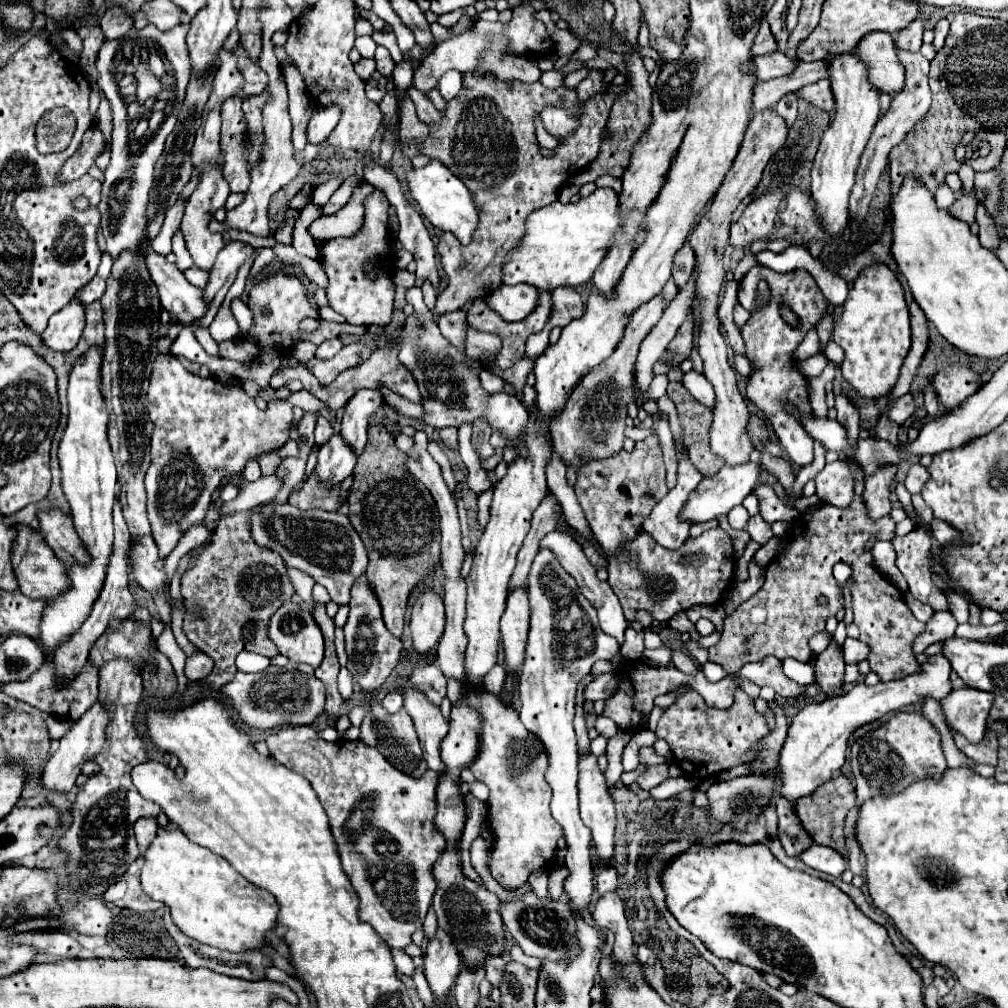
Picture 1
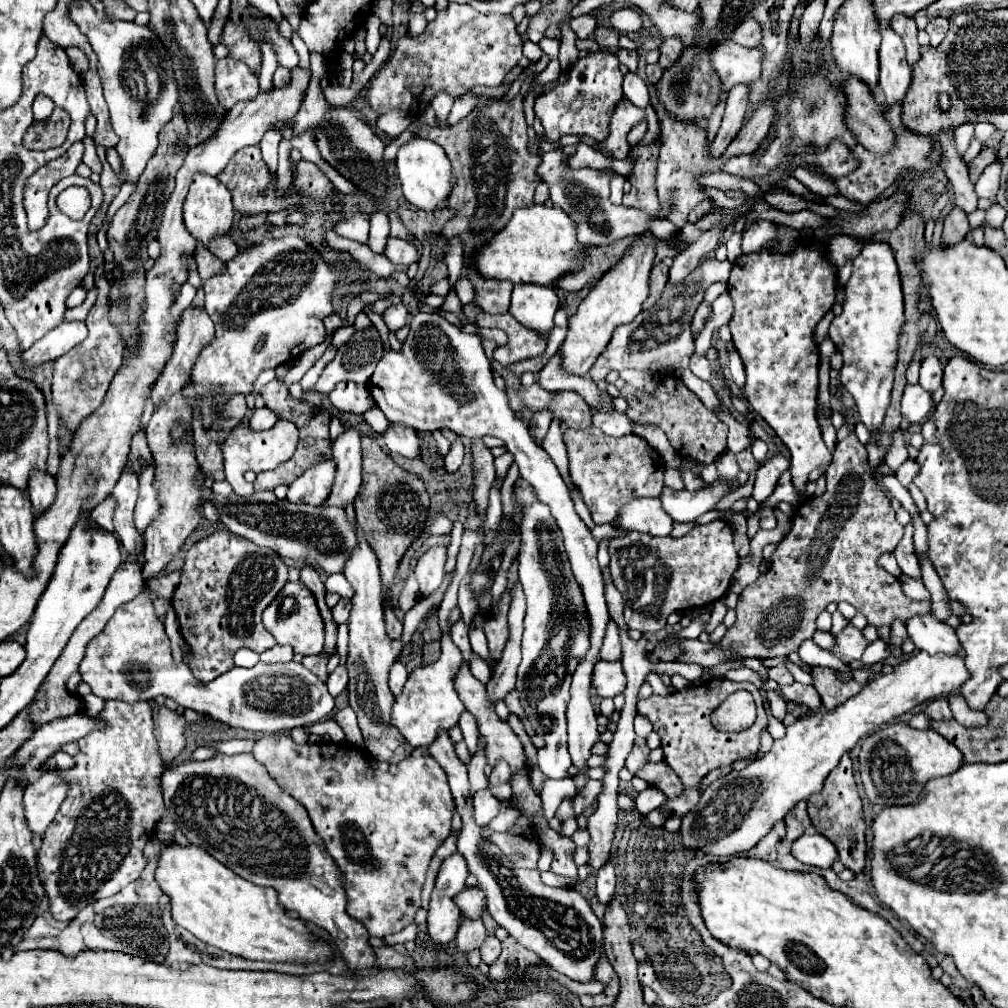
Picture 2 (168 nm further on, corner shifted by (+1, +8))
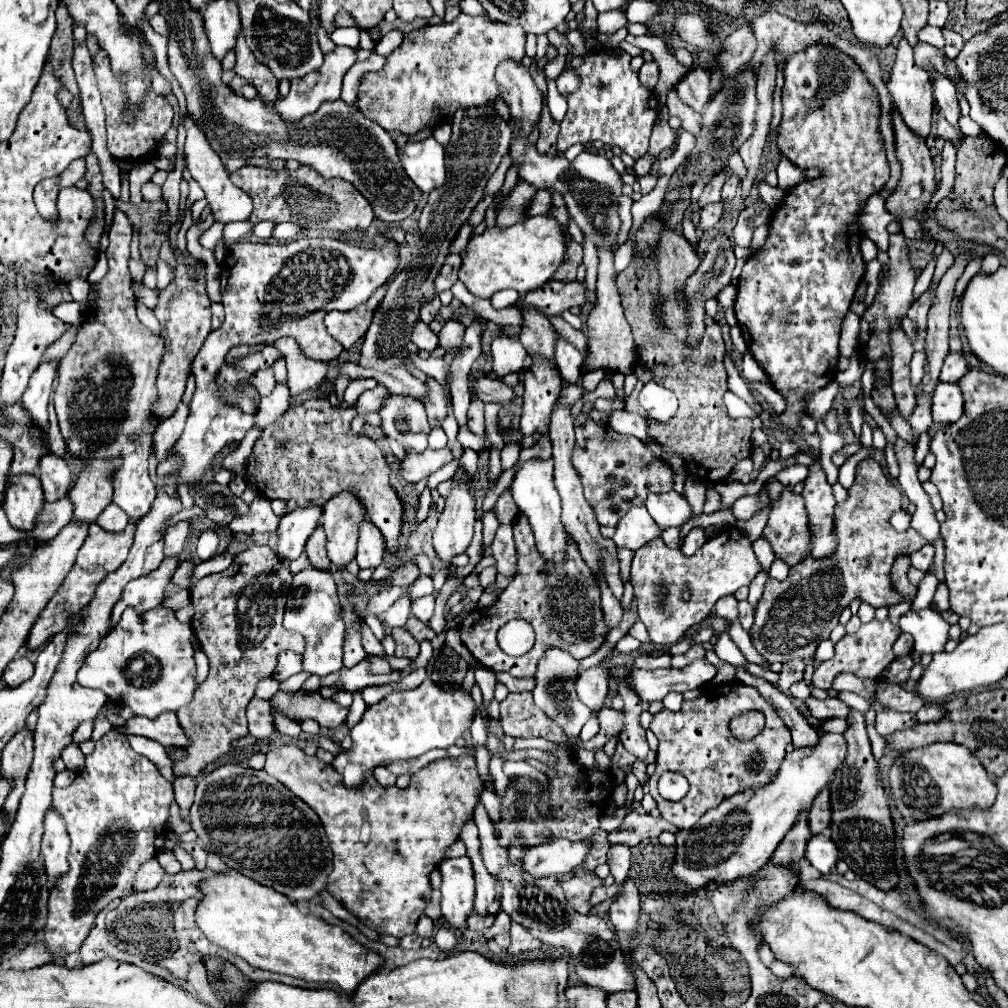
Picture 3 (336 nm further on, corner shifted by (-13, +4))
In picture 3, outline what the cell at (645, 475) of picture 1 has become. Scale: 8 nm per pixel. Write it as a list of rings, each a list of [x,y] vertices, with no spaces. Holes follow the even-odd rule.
[[[578,416],[574,420],[574,428],[576,446],[572,452],[572,464],[580,474],[580,480],[584,484],[584,496],[588,496],[588,502],[592,504],[600,526],[616,526],[632,506],[644,504],[648,494],[672,490],[674,474],[670,466],[654,458],[642,440],[618,434],[608,426],[598,426],[588,416]],[[652,478],[670,478],[670,484],[652,486]]]

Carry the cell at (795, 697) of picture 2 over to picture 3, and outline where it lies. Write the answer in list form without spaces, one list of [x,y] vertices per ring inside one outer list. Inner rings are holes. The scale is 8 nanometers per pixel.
[[[808,696],[806,700],[806,708],[808,712],[818,718],[818,720],[828,720],[828,718],[844,718],[848,716],[848,706],[844,702],[840,702],[838,698],[826,698],[826,700],[818,700],[814,696]]]

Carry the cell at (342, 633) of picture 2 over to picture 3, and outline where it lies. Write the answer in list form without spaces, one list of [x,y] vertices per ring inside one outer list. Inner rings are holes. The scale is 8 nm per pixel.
[[[356,690],[356,692],[352,692],[352,694],[354,694],[354,702],[352,702],[352,706],[350,706],[348,720],[346,720],[350,728],[352,728],[352,724],[356,724],[356,720],[362,718],[362,714],[364,714],[364,710],[366,710],[366,702],[362,700],[362,692]]]

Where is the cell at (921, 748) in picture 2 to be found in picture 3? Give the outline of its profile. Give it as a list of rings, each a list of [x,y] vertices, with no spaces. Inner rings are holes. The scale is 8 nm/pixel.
[[[934,742],[902,752],[890,766],[888,782],[896,810],[906,820],[934,818],[952,808],[988,808],[996,798],[996,786],[984,772],[980,760],[968,748],[952,742]]]

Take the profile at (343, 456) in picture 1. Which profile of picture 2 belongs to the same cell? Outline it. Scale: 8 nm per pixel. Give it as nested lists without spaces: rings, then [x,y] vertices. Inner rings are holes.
[[[334,460],[318,462],[316,466],[306,470],[302,476],[298,476],[288,486],[286,500],[300,502],[300,504],[310,504],[310,506],[320,506],[326,500],[326,496],[330,494],[334,474],[336,474]]]

